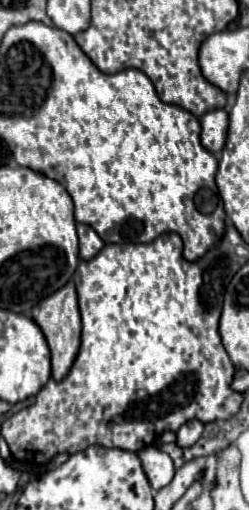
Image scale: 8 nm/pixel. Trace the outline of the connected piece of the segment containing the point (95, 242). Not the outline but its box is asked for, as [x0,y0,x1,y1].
[77,223,105,259]

